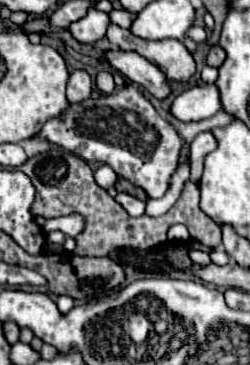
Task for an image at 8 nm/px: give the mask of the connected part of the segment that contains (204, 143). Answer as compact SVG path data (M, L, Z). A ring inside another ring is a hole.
M204 131L200 133L194 141L192 141L192 147L190 147L190 180L198 183L201 179L204 167L204 155L214 151L216 147L216 139L212 137L210 131Z

